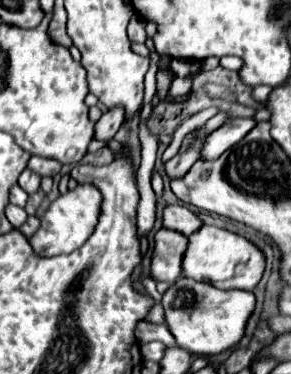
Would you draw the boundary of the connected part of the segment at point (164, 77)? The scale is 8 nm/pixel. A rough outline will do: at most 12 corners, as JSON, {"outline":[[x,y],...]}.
{"outline":[[157,70],[157,96],[161,102],[187,102],[191,94],[169,96],[173,72]]}

